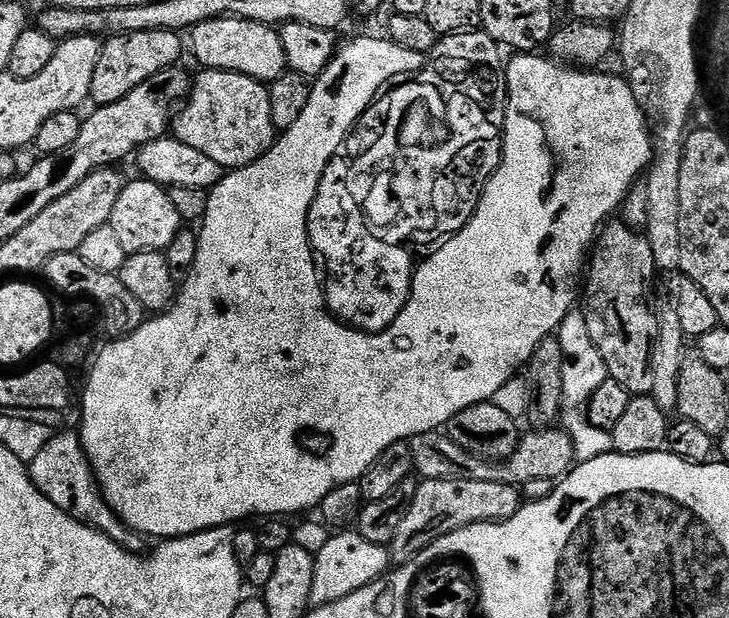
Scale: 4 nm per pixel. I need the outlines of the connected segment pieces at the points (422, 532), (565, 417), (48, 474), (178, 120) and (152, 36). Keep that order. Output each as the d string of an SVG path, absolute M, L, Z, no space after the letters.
M420 480L418 494L398 526L390 545L390 560L399 566L413 560L423 548L438 538L471 524L488 524L491 520L508 520L522 507L521 489L503 482L478 482L477 480Z
M573 310L566 314L566 318L560 323L558 337L562 346L562 427L570 434L576 460L583 462L612 451L611 431L589 422L587 410L594 390L598 390L598 386L602 386L602 382L610 377L606 362L602 362L602 354L598 354L598 346L594 346L594 338L590 338L590 329L586 327L583 311Z
M79 431L55 433L50 442L44 445L40 453L28 465L31 481L59 509L70 514L81 524L88 524L91 528L97 528L99 532L105 532L109 538L124 548L135 549L137 547L137 533L127 528L117 518L114 510L105 502L103 494L100 493L100 486L96 483L96 475L92 473L92 463L88 461Z
M213 68L200 70L200 73L195 73L192 91L188 93L187 101L181 103L175 113L170 132L175 139L186 142L186 146L194 146L194 150L202 150L202 154L214 158L214 162L221 164L225 170L250 166L270 151L278 135L274 118L270 118L268 84L237 72Z
M142 30L125 36L109 35L103 41L98 54L98 66L94 66L94 82L90 82L90 100L93 105L113 104L118 98L126 98L130 90L142 86L146 78L162 74L162 70L177 67L180 55L186 52L181 33L166 30Z

